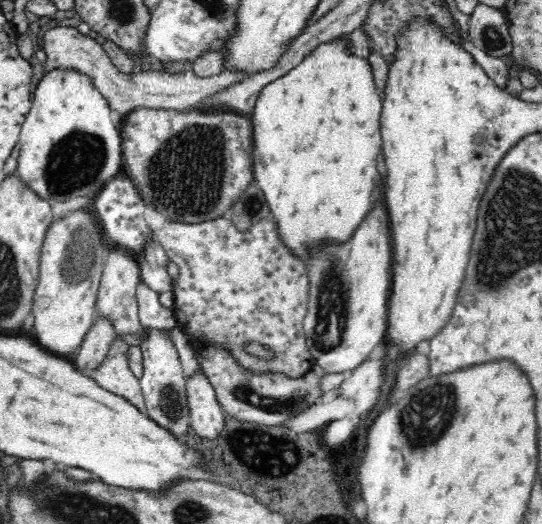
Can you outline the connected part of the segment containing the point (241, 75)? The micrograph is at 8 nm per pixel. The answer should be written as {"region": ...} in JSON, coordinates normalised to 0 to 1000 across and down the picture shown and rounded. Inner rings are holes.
{"region":[[[111,50],[96,53],[81,65],[79,95],[85,116],[79,118],[81,134],[98,130],[140,132],[170,149],[177,170],[192,181],[205,210],[216,210],[223,229],[247,206],[264,202],[303,212],[343,210],[354,206],[356,214],[376,204],[376,195],[410,176],[421,164],[443,156],[467,141],[446,132],[428,132],[419,126],[406,141],[371,147],[354,135],[308,141],[293,135],[266,135],[262,139],[227,139],[205,116],[192,90],[168,69],[151,65],[140,52]]]}

